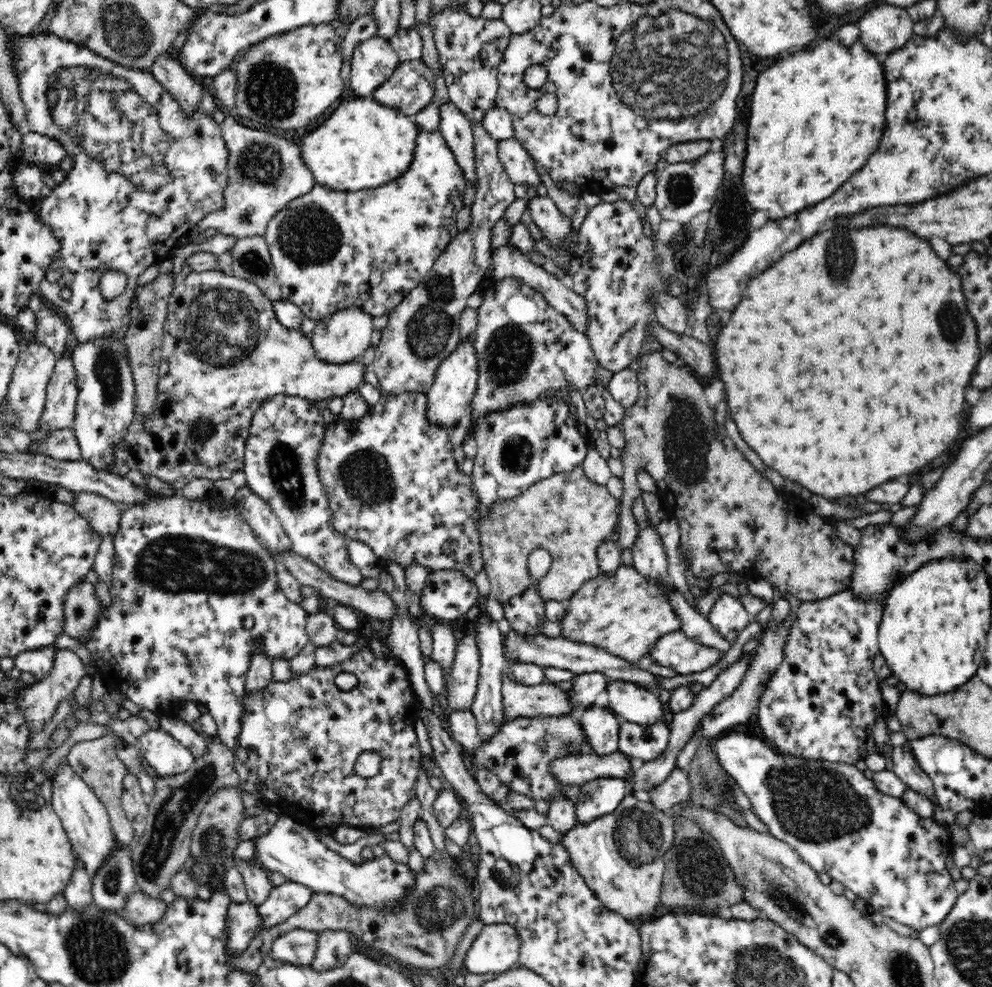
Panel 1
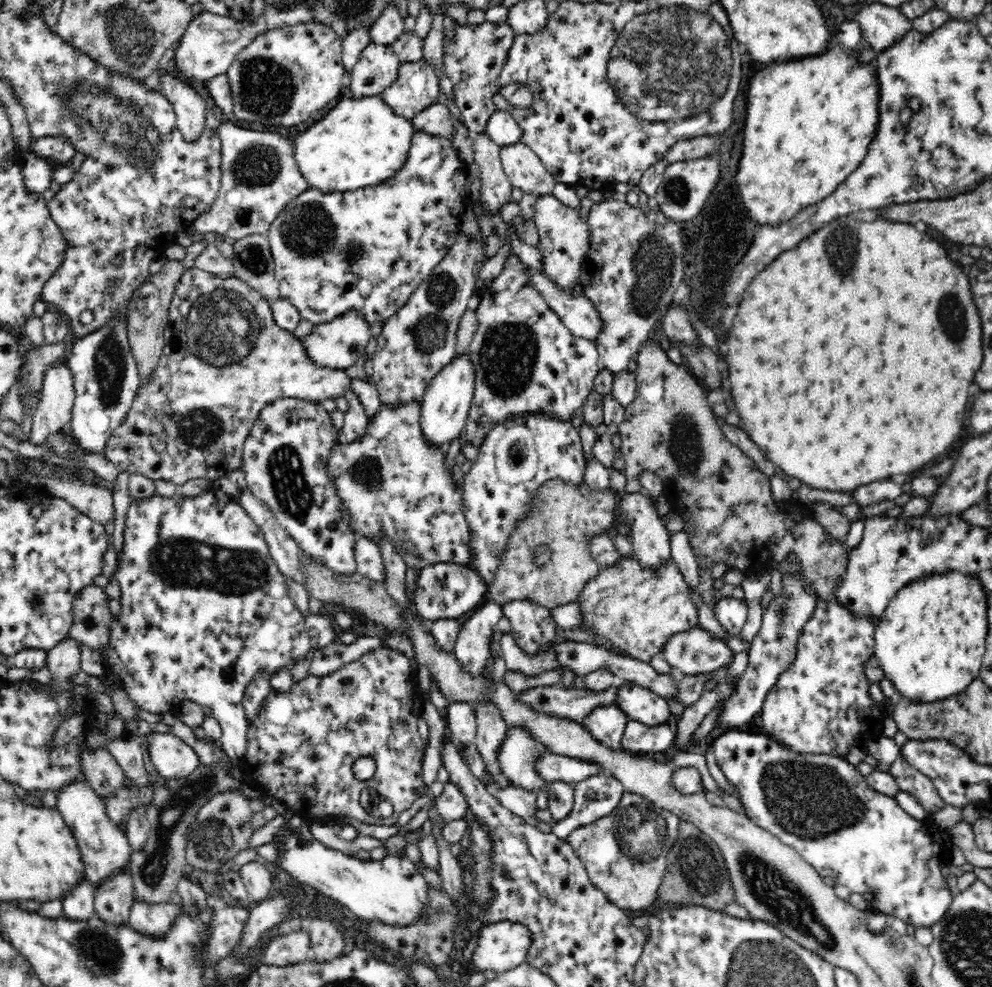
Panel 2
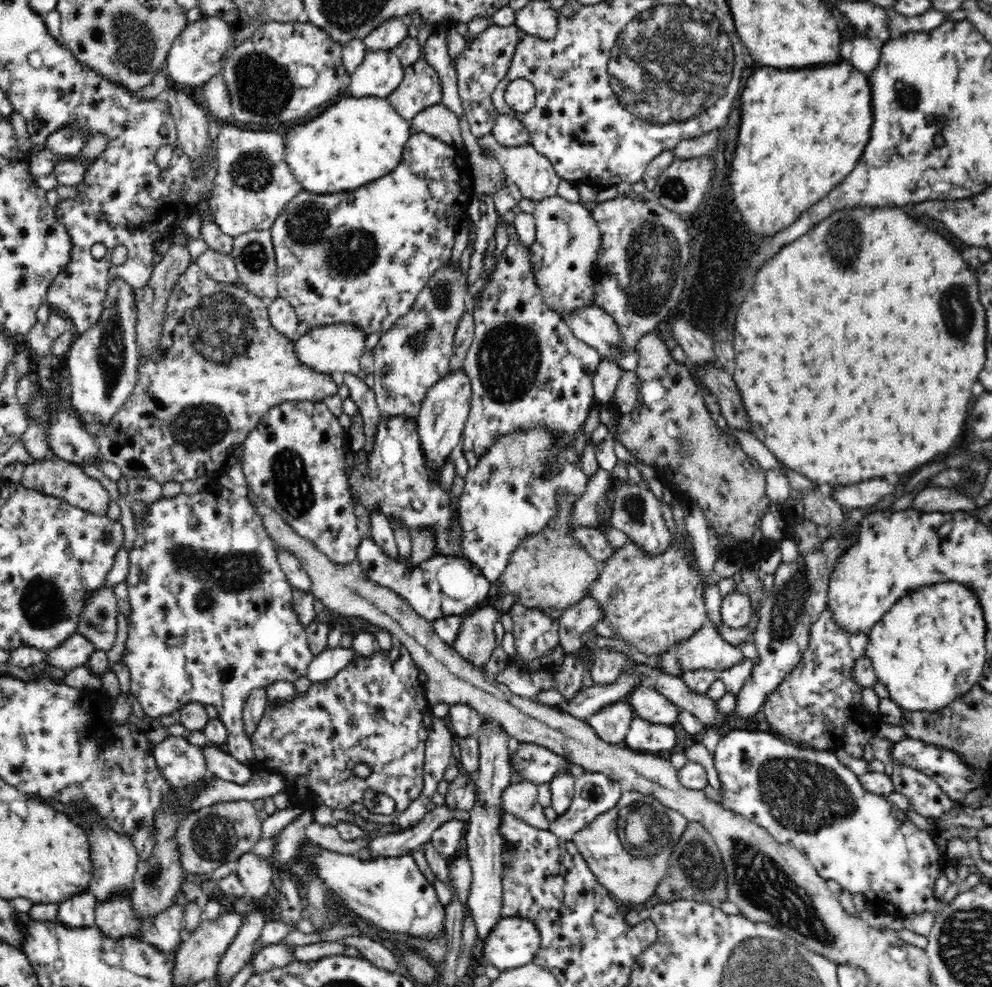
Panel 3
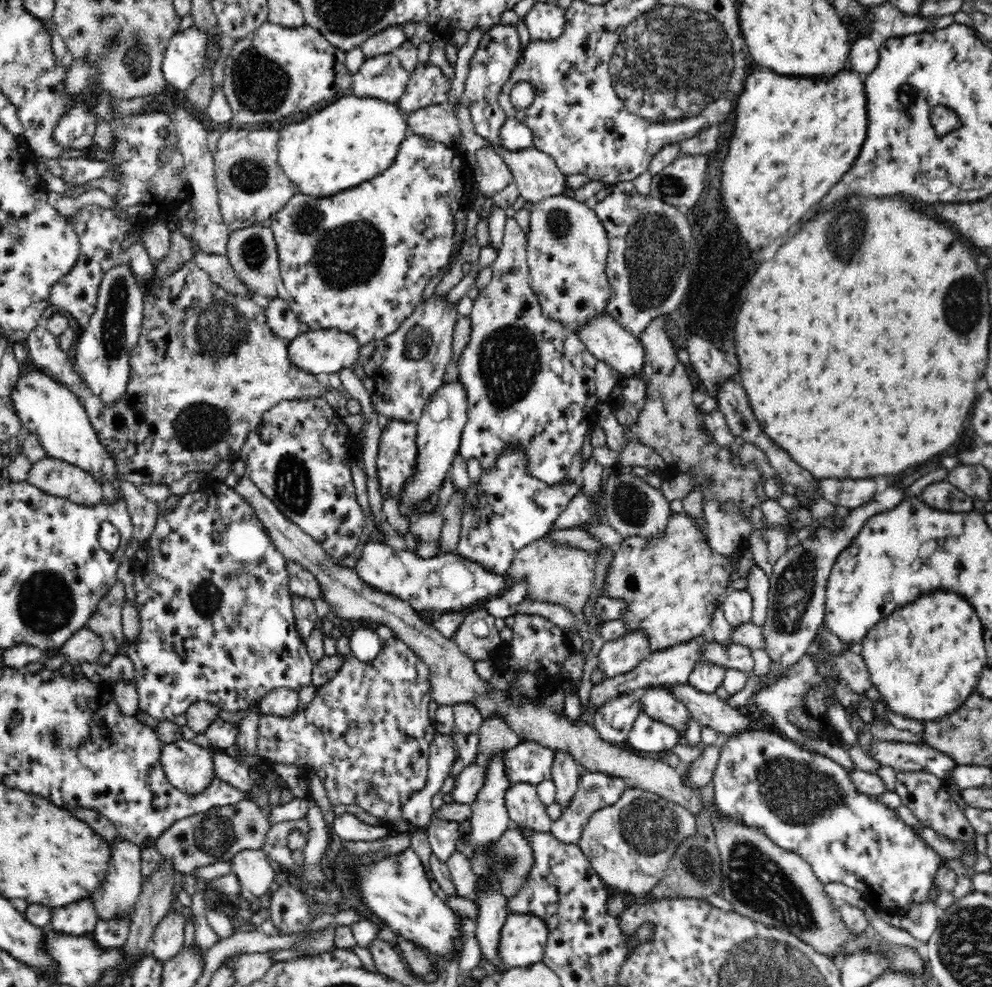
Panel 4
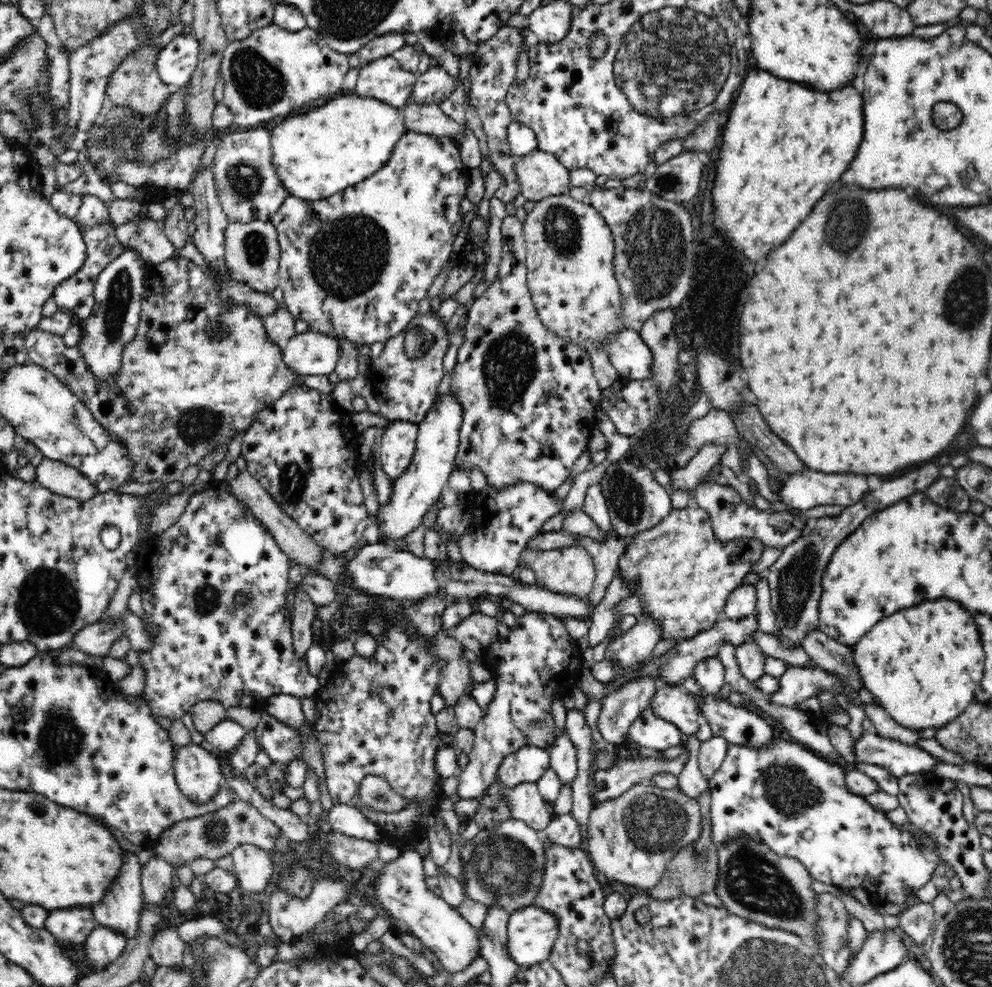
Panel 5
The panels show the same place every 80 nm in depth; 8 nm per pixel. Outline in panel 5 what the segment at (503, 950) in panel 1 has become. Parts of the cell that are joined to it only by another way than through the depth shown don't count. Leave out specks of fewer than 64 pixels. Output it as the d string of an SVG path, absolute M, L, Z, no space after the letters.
M538 905L509 915L508 951L518 965L533 965L549 958L560 936L560 919Z

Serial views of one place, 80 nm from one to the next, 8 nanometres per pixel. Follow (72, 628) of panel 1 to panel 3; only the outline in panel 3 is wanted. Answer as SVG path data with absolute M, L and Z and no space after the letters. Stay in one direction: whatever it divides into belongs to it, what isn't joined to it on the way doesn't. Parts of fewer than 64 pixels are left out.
M115 588L103 589L90 598L77 629L77 633L84 634L98 650L110 650L116 640L120 605Z

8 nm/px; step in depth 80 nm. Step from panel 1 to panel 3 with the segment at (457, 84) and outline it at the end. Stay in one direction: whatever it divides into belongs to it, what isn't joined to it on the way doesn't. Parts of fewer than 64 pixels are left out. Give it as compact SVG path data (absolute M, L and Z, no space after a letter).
M491 24L476 40L465 38L465 49L453 59L458 78L458 93L466 112L465 119L471 133L478 138L492 134L495 121L500 116L493 104L493 93L512 66L512 58L516 54L516 46L520 44L521 36L522 33L516 25Z

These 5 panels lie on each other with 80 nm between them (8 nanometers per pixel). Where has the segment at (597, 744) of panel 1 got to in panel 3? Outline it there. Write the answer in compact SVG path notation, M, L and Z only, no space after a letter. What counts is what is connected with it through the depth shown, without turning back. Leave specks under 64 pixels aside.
M618 701L603 707L586 720L602 740L621 746L624 745L626 734L636 717L635 709L630 702Z

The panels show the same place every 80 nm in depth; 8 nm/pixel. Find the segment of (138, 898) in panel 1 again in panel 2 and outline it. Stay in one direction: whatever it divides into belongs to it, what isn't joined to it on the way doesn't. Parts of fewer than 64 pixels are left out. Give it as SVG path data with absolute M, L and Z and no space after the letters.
M135 900L130 908L130 927L143 935L164 940L176 924L183 908L180 904L146 904Z

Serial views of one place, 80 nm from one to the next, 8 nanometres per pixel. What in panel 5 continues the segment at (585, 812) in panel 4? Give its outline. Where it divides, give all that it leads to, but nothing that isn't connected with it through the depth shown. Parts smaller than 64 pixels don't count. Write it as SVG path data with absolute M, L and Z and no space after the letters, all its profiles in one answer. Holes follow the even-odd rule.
M684 747L680 756L672 759L645 757L631 761L619 757L609 769L597 770L589 780L590 796L594 804L607 798L620 796L634 784L648 783L652 776L662 772L678 776L686 762L690 760L690 750ZM571 813L560 815L539 829L529 825L525 820L510 816L478 832L478 842L466 866L478 878L478 884L482 884L486 892L498 894L490 896L495 906L512 915L513 912L537 904L545 883L546 852L554 847L582 848L580 832L580 824Z

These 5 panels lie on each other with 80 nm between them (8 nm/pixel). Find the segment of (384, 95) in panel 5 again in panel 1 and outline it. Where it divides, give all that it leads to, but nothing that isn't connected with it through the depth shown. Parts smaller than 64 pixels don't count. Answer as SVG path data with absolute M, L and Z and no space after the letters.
M374 36L370 38L370 40L362 42L362 44L354 50L354 56L352 56L352 85L349 88L354 91L356 98L372 97L374 92L378 91L378 88L381 88L386 82L393 78L394 71L397 70L399 62L398 55L388 40L382 40Z

